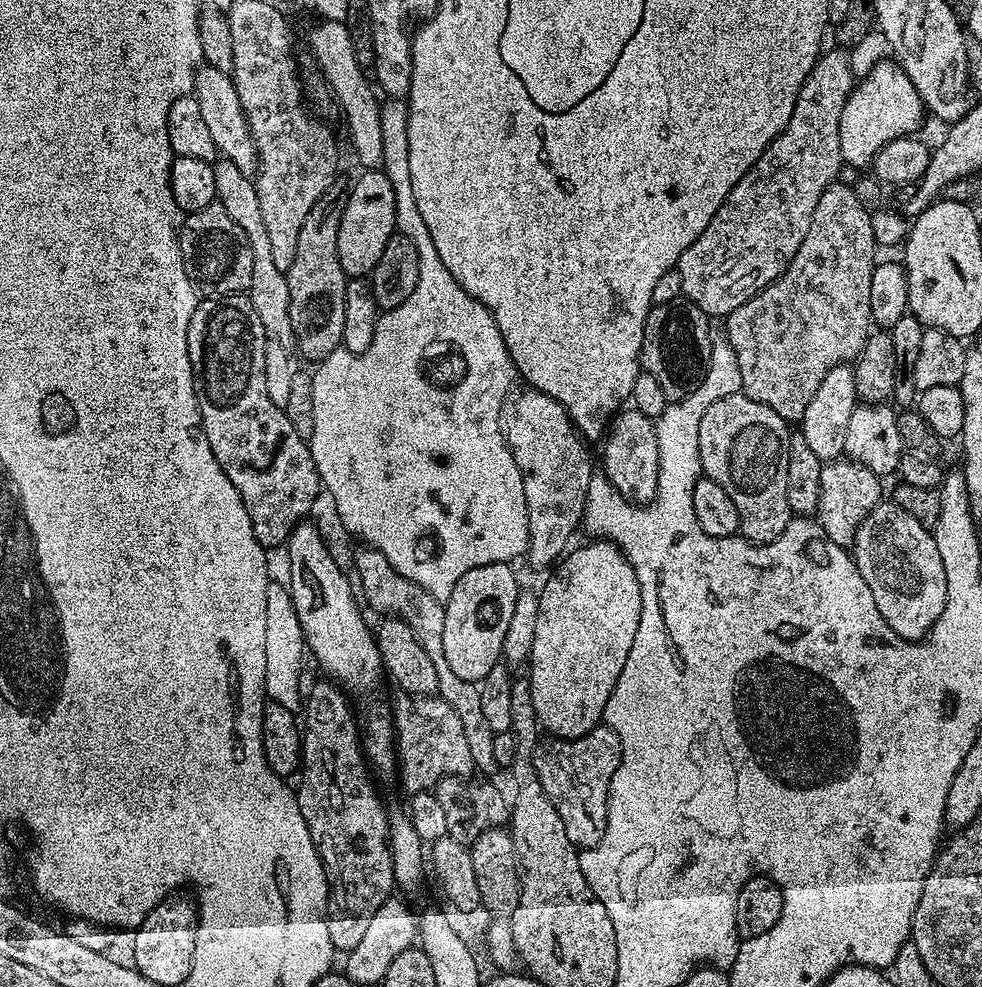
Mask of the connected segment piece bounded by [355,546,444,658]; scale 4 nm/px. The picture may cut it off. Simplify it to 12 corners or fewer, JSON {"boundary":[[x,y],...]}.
{"boundary":[[376,548],[356,556],[363,603],[404,620],[433,658],[444,604]]}

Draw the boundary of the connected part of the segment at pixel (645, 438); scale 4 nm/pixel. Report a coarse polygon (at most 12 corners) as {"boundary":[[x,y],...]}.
{"boundary":[[633,407],[609,423],[603,475],[646,504],[657,490],[653,419]]}

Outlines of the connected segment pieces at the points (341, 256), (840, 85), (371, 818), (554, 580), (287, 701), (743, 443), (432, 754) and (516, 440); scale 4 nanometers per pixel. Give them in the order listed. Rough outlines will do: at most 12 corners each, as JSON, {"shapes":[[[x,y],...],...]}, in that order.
{"shapes":[[[364,170],[348,188],[338,262],[371,277],[393,233],[394,186]],[[847,51],[686,246],[681,293],[728,317],[798,254],[842,169]],[[349,697],[302,704],[296,801],[337,953],[397,887]],[[573,547],[539,589],[537,718],[601,723],[642,610],[620,549]],[[289,585],[266,590],[266,678],[273,701],[302,704],[304,631]],[[727,396],[698,426],[703,475],[768,544],[794,518],[789,421]],[[401,695],[398,780],[408,794],[474,765],[439,695]],[[505,399],[526,560],[548,570],[581,527],[594,469],[557,400]]]}

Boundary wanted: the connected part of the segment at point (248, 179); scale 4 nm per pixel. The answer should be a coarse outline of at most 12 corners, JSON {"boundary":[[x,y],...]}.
{"boundary":[[214,164],[217,201],[254,254],[247,298],[265,337],[291,349],[290,286],[270,254],[253,177]]}

